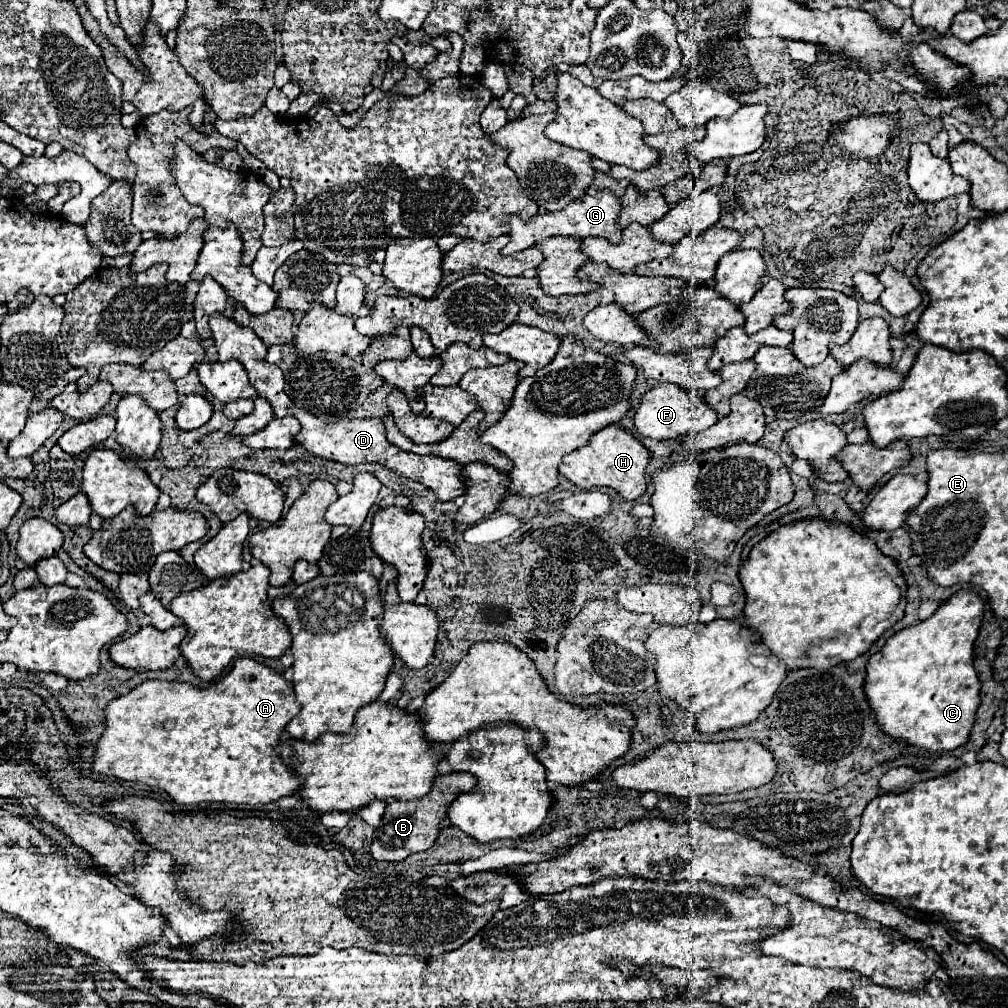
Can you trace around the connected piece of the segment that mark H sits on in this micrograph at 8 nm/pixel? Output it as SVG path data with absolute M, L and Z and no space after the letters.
M613 424L595 432L587 446L567 454L559 466L559 472L581 490L589 490L595 486L611 486L613 490L619 490L623 500L635 500L645 492L645 468L649 464L649 458L649 450L637 438Z

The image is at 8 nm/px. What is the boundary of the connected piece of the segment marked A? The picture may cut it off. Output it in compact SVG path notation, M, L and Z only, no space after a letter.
M239 658L229 674L211 688L195 688L185 682L147 680L105 706L105 730L95 744L91 770L161 788L177 804L187 806L201 802L269 804L283 796L291 796L299 788L299 780L275 750L281 730L299 710L301 706L295 702L293 686L281 674L253 658Z

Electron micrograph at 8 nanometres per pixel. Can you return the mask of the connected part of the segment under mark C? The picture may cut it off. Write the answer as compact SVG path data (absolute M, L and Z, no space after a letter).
M959 590L945 604L941 604L931 618L895 632L885 642L885 646L869 658L863 692L867 696L875 722L881 724L879 728L889 738L905 742L915 748L925 748L933 754L951 752L967 742L975 720L975 712L981 702L979 700L981 682L973 668L973 642L977 638L981 618L983 618L981 598L971 590Z

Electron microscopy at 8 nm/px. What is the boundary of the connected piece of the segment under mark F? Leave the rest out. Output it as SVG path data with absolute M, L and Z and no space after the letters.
M657 384L651 390L647 390L633 416L633 424L639 430L641 436L655 438L655 440L667 440L667 438L679 438L685 434L701 432L717 422L717 414L709 410L709 406L703 402L703 396L697 392L683 390L675 384Z

